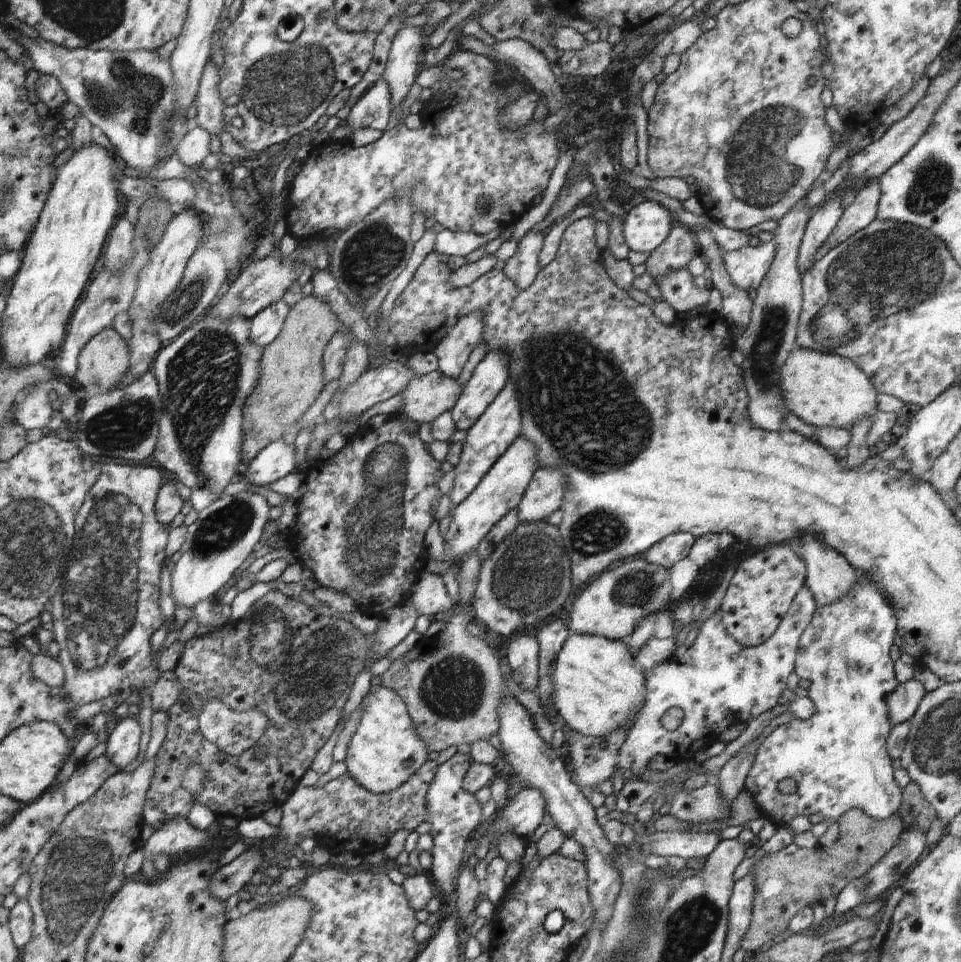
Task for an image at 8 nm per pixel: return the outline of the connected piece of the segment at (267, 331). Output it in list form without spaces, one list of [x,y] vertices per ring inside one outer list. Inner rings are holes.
[[[282,299],[261,310],[249,319],[250,338],[262,348],[274,342],[282,330],[289,310],[289,306]]]

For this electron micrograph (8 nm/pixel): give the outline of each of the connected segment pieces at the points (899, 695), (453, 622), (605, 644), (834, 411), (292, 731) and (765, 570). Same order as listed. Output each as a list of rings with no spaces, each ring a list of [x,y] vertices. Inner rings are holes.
[[[916,679],[900,683],[896,690],[887,696],[891,725],[911,720],[927,691]]]
[[[476,548],[458,564],[458,608],[449,614],[450,620],[446,622],[446,628],[434,638],[421,638],[401,658],[392,661],[388,670],[381,675],[381,684],[392,689],[404,701],[417,733],[426,743],[429,752],[446,750],[464,742],[471,745],[477,740],[488,741],[499,731],[499,708],[505,695],[504,663],[496,658],[483,636],[470,636],[466,630],[473,617],[471,600],[477,587],[480,569],[481,558]]]
[[[571,632],[558,653],[555,667],[551,669],[555,707],[565,726],[587,737],[607,737],[622,728],[629,731],[637,721],[646,698],[645,678],[636,665],[638,664],[624,641]]]
[[[796,347],[790,351],[781,368],[780,386],[782,398],[791,414],[814,427],[849,428],[863,416],[872,416],[877,410],[877,389],[869,381],[865,372],[854,362],[836,353],[821,353],[812,349]]]
[[[272,590],[254,602],[242,620],[230,620],[211,633],[186,641],[180,660],[173,670],[183,687],[175,704],[167,710],[167,735],[154,757],[155,771],[143,806],[143,824],[157,829],[165,820],[186,819],[193,794],[182,786],[182,781],[184,773],[194,765],[203,767],[208,774],[210,806],[205,807],[215,815],[228,815],[242,821],[259,817],[270,808],[282,806],[341,720],[356,675],[365,669],[370,639],[370,635],[349,621],[319,615],[302,600],[295,601],[281,591]],[[209,699],[218,699],[239,713],[246,708],[258,709],[267,716],[267,729],[252,747],[252,750],[256,750],[260,746],[268,746],[266,760],[258,761],[255,754],[246,754],[246,758],[230,758],[229,754],[222,752],[201,733],[197,718]],[[299,737],[304,747],[295,755],[286,755],[290,741]]]
[[[768,545],[739,564],[729,582],[720,610],[728,634],[742,646],[755,647],[774,634],[791,602],[805,585],[806,565],[787,546]]]

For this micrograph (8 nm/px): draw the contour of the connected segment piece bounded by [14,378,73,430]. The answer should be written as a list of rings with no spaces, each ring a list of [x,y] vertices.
[[[62,378],[45,383],[37,383],[35,390],[24,396],[22,402],[18,402],[17,413],[14,416],[15,421],[26,430],[44,429],[48,426],[53,411],[51,402],[48,401],[48,394],[52,390],[55,390],[62,399],[73,395],[68,383]]]

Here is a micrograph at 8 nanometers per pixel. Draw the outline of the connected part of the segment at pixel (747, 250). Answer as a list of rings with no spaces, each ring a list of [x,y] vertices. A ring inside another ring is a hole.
[[[774,240],[767,241],[759,246],[741,247],[727,251],[721,248],[723,261],[730,275],[730,280],[743,291],[758,288],[762,279],[769,271],[777,251]]]

